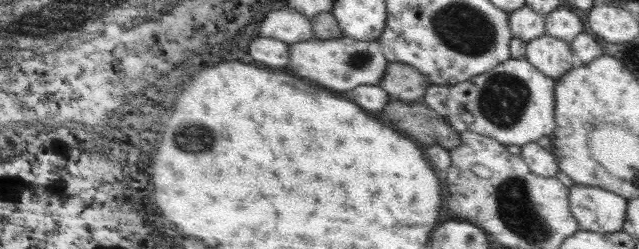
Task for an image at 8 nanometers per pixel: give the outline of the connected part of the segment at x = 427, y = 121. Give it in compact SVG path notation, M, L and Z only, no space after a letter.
M390 97L384 115L402 131L406 131L408 135L416 137L418 141L426 143L428 147L442 147L452 151L454 147L460 145L460 137L458 133L454 133L454 129L450 129L450 123L446 123L442 117L438 117L434 113L434 109L430 105L426 105L426 101L400 101L396 97Z

